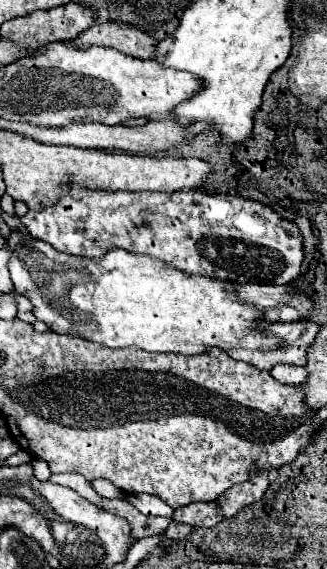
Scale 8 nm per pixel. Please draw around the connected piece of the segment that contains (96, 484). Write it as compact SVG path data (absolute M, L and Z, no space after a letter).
M95 479L91 485L93 485L93 489L95 489L101 497L107 497L107 499L119 499L119 497L123 497L123 491L121 491L119 487L115 487L111 481Z

